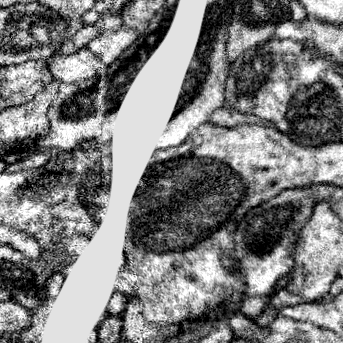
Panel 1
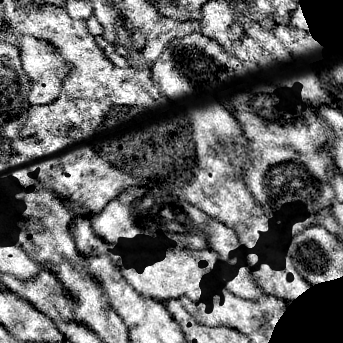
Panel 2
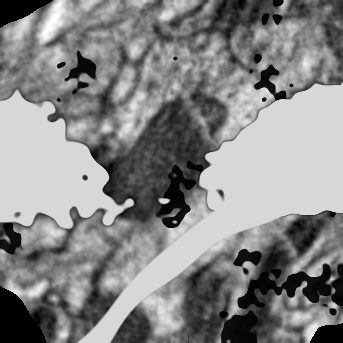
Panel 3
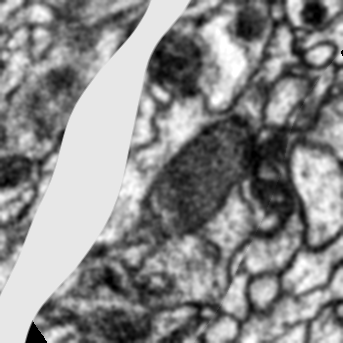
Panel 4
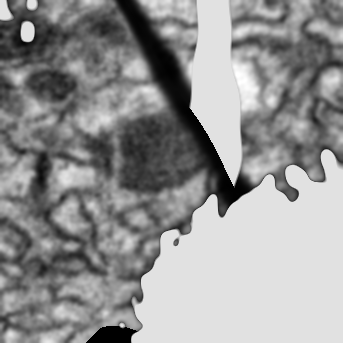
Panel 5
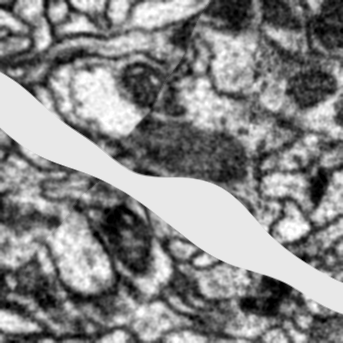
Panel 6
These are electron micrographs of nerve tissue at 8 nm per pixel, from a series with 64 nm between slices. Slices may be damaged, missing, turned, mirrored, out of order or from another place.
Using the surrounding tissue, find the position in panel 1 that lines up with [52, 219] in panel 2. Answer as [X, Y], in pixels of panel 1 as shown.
[215, 332]

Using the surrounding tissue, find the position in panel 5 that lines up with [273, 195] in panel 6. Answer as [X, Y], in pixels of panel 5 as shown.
[91, 191]

